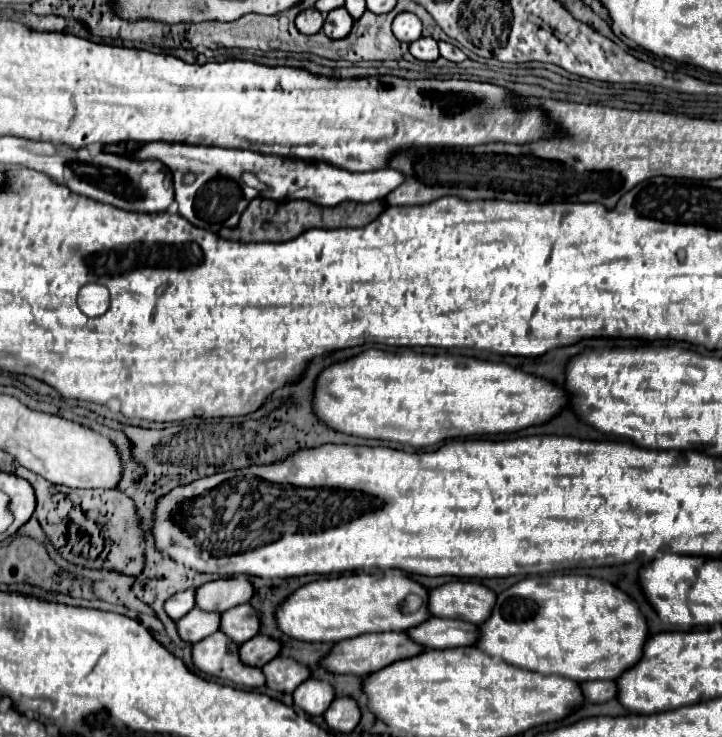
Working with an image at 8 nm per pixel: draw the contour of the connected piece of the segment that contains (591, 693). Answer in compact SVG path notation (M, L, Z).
M584 681L580 683L582 695L590 703L604 703L616 697L614 681Z

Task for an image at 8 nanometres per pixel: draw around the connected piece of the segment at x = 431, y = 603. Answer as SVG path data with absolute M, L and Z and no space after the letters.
M450 581L428 591L428 611L436 617L462 619L468 623L484 623L488 619L496 595L478 583Z

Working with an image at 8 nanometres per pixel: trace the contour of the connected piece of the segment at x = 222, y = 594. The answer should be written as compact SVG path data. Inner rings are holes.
M246 575L230 579L216 579L196 589L196 607L202 611L224 613L236 605L246 603L252 597L252 585Z

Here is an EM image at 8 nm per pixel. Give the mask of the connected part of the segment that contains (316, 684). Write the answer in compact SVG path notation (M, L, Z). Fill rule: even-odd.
M306 679L296 687L292 697L294 697L294 707L302 709L306 715L316 717L330 707L330 703L334 701L334 691L324 681Z

